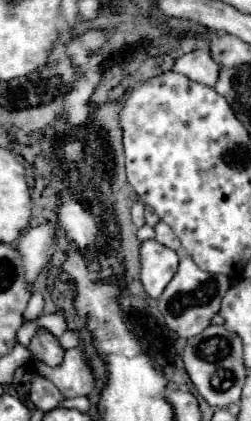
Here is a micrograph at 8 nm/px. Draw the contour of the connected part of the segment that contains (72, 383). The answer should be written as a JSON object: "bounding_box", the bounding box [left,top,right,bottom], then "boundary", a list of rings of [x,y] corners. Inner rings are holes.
{"bounding_box":[33,347,95,399],"boundary":[[[83,347],[67,349],[63,365],[59,365],[55,369],[51,369],[39,361],[35,361],[33,367],[39,375],[53,381],[67,399],[89,395],[95,389],[95,373],[91,369],[91,365],[87,363]]]}

